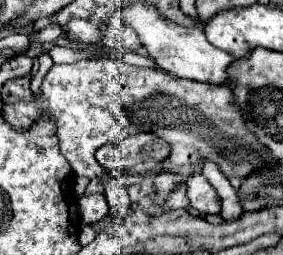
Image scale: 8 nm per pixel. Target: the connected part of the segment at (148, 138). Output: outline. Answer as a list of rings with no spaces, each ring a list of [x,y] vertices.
[[[136,134],[122,146],[106,144],[96,150],[96,160],[104,170],[130,170],[140,162],[162,162],[168,154],[168,144],[156,134]]]

